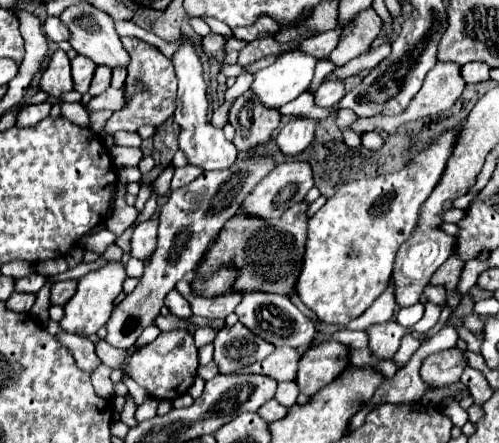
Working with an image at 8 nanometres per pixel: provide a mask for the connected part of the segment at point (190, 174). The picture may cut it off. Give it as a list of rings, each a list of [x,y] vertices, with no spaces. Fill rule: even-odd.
[[[187,165],[182,168],[177,168],[174,172],[174,178],[172,178],[172,190],[180,188],[180,186],[186,186],[190,184],[192,180],[196,180],[204,170],[200,170],[198,166]]]

